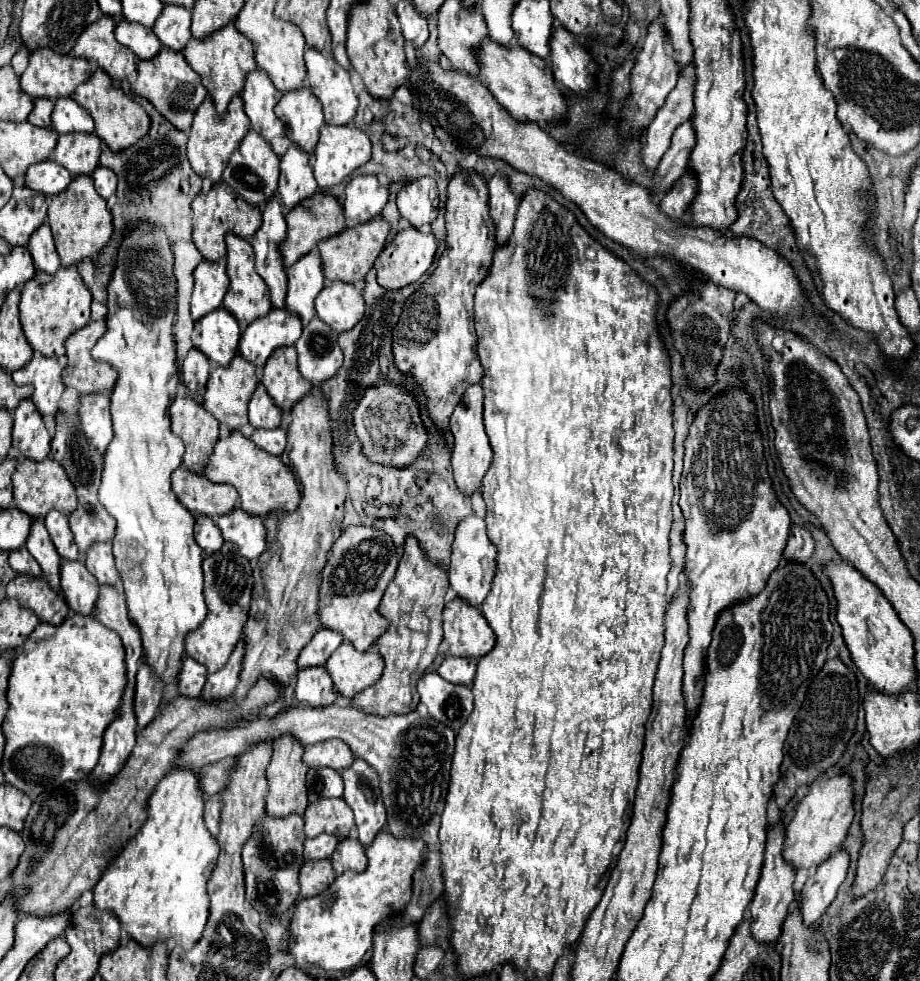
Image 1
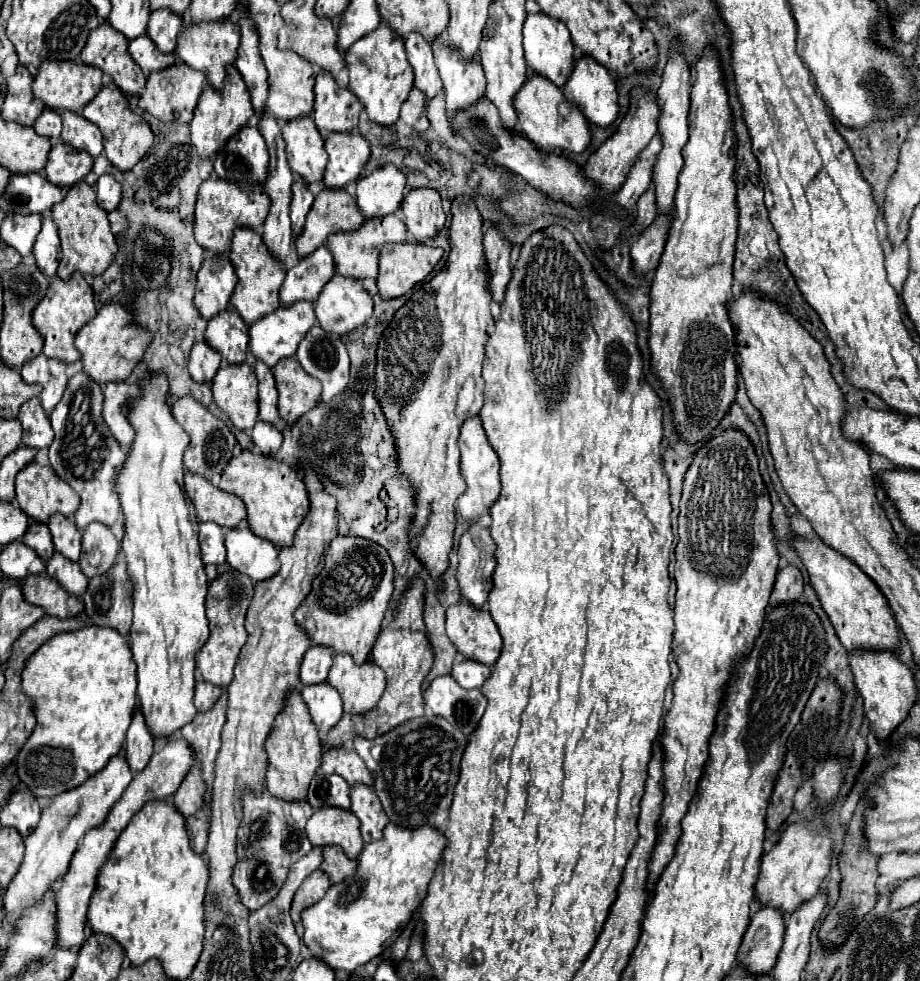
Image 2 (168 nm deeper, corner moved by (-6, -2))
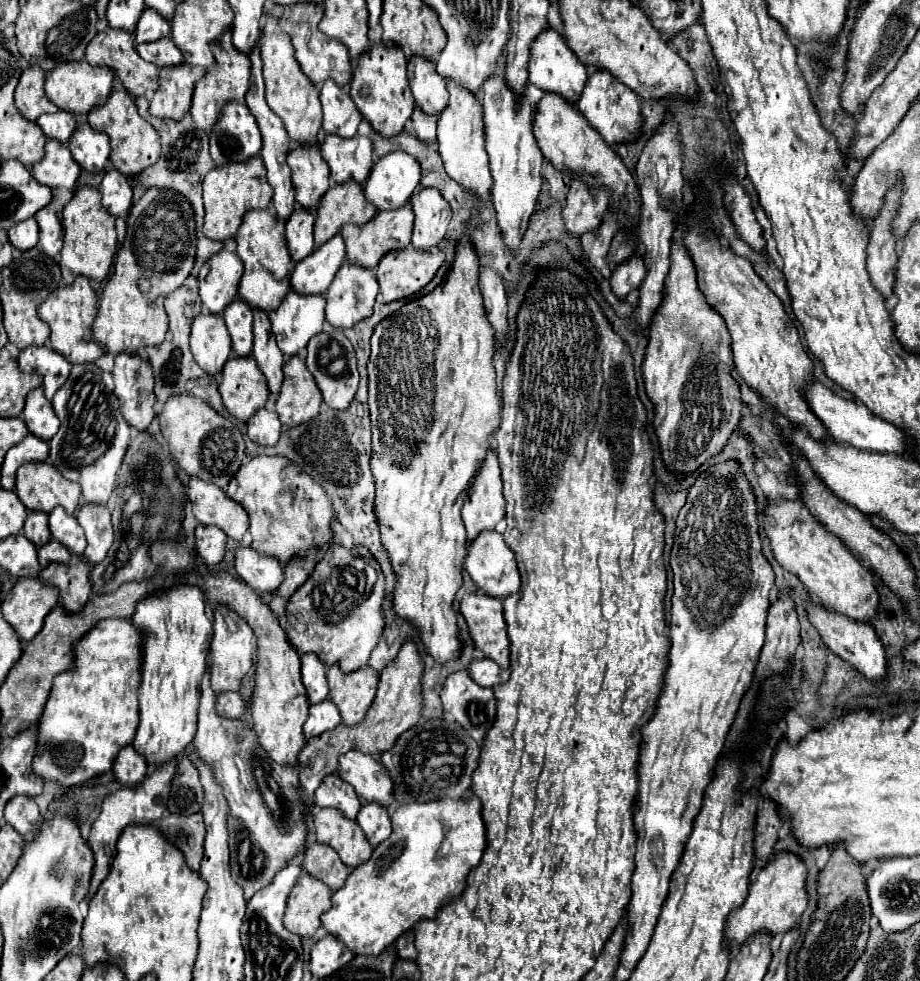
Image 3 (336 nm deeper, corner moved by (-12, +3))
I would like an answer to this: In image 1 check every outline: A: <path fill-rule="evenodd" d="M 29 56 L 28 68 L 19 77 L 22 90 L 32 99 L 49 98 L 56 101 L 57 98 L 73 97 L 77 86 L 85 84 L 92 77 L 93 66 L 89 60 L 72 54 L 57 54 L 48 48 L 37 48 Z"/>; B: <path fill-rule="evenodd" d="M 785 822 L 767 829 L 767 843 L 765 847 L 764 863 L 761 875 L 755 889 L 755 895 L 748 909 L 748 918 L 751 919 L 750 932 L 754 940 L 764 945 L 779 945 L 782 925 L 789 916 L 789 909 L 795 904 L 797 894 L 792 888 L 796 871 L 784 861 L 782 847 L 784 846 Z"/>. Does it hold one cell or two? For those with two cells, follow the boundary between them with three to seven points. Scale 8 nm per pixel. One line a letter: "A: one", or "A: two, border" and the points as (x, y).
A: one
B: one

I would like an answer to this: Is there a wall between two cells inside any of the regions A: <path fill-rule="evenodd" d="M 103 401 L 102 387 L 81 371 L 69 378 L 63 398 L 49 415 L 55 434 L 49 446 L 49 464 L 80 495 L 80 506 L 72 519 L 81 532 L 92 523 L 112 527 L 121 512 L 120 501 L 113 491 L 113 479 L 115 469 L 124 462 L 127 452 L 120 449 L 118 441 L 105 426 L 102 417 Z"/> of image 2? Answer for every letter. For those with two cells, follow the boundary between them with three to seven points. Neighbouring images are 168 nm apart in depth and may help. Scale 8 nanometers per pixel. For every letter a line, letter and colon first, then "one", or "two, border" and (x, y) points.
A: one

